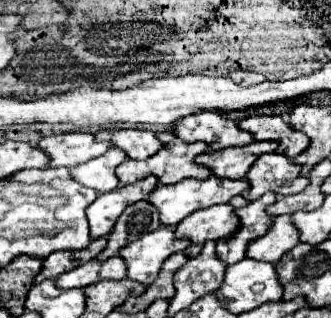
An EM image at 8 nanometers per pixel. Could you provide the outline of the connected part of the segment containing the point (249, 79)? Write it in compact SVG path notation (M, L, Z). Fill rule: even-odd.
M234 71L234 73L230 73L230 77L232 77L234 83L238 83L238 85L242 85L242 87L258 85L258 83L264 81L264 75L252 73L252 71Z

